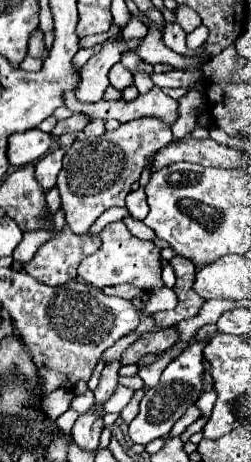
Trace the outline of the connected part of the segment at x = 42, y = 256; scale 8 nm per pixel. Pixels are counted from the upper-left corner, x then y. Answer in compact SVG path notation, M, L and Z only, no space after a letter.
M68 227L62 229L54 239L44 243L34 259L24 265L24 271L46 285L64 285L76 277L80 261L100 247L98 235L76 235Z

